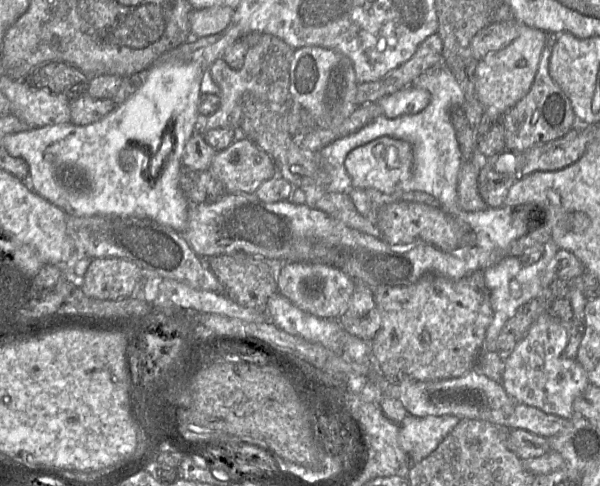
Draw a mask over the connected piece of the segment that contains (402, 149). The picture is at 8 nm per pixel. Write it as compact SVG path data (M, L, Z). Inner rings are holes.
M381 136L369 143L354 148L346 156L344 167L351 177L352 187L373 188L385 194L391 194L397 189L399 182L408 179L413 170L413 149L407 141Z

